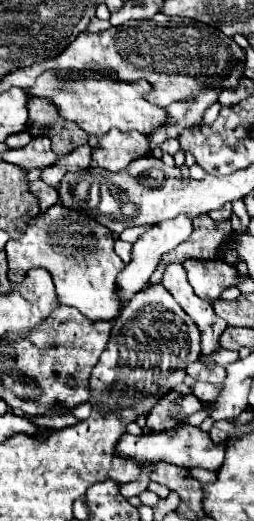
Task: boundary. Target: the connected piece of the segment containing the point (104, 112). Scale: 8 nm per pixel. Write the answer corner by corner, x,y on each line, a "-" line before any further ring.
62,70
58,74
48,72
42,78
36,79
29,92
32,98
52,102
62,118
76,122
88,136
102,136
112,128
118,128
122,132
136,130
140,134
150,134
166,120
164,108
146,102
144,94
150,92
150,84
146,80
124,82
114,78
112,70

